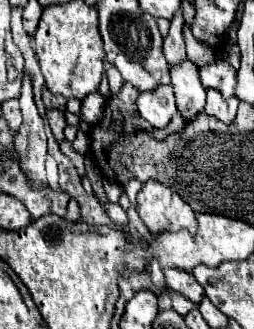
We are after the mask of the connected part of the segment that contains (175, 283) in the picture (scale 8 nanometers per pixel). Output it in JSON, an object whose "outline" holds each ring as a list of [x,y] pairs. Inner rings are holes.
{"outline":[[[166,268],[164,276],[166,276],[166,282],[168,282],[168,286],[172,290],[176,290],[178,294],[190,298],[194,304],[200,304],[200,300],[204,296],[204,290],[196,282],[192,272],[182,272],[182,270],[174,270],[174,268]]]}

